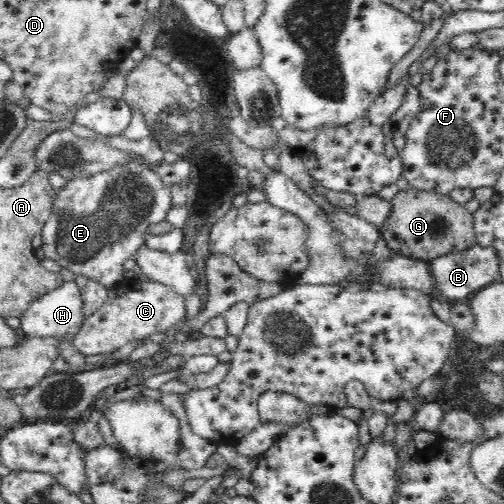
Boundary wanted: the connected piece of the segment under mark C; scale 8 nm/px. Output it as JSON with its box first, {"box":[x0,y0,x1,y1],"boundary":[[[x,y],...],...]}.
{"box":[74,282,186,355],"boundary":[[[136,282],[127,290],[109,290],[104,304],[93,309],[75,337],[74,347],[84,355],[99,355],[122,349],[132,340],[144,340],[156,332],[167,332],[186,316],[186,297],[156,282]]]}

